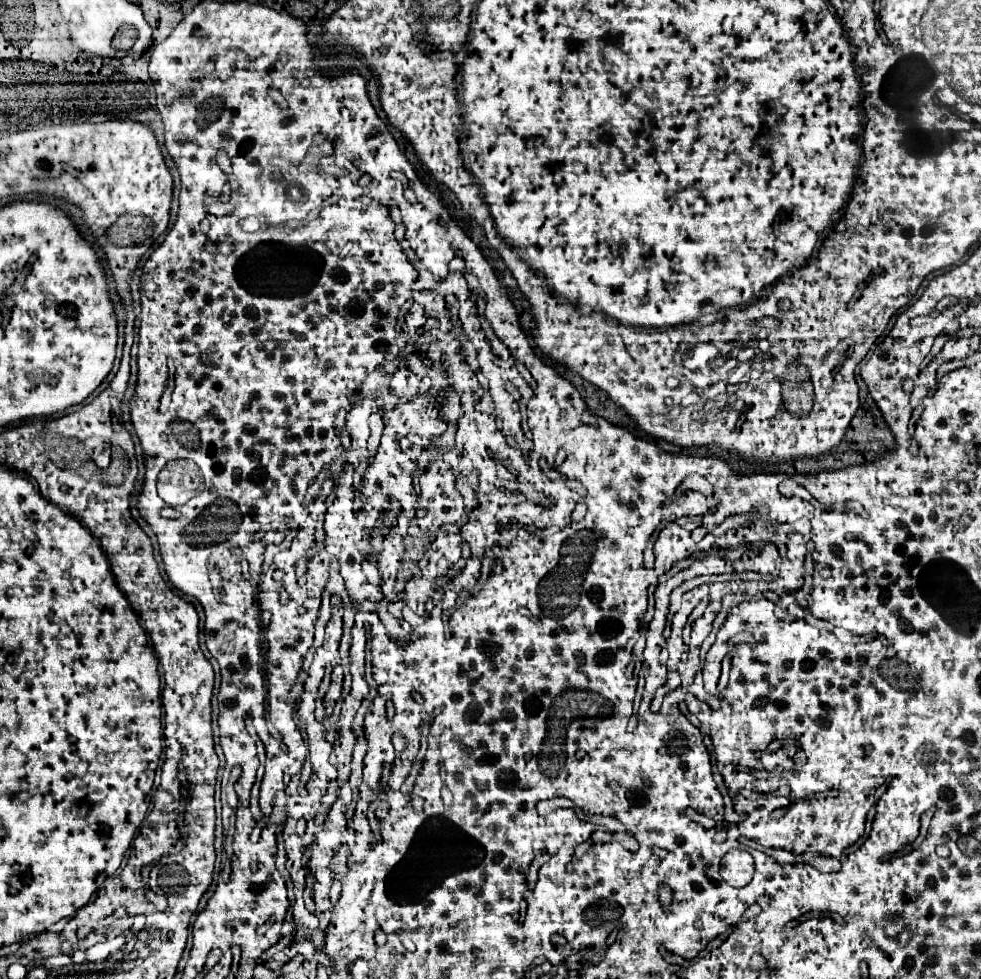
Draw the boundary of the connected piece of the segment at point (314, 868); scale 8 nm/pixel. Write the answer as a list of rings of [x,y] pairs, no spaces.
[[[347,780],[339,791],[338,798],[330,808],[324,826],[314,826],[306,828],[306,833],[315,836],[311,844],[311,857],[309,859],[308,868],[316,878],[316,887],[314,887],[314,902],[316,906],[316,914],[319,916],[323,911],[326,911],[332,905],[329,899],[329,890],[334,880],[335,874],[330,870],[332,858],[336,854],[339,847],[343,844],[342,837],[346,837],[348,833],[346,811],[352,804],[352,790],[349,787]]]

